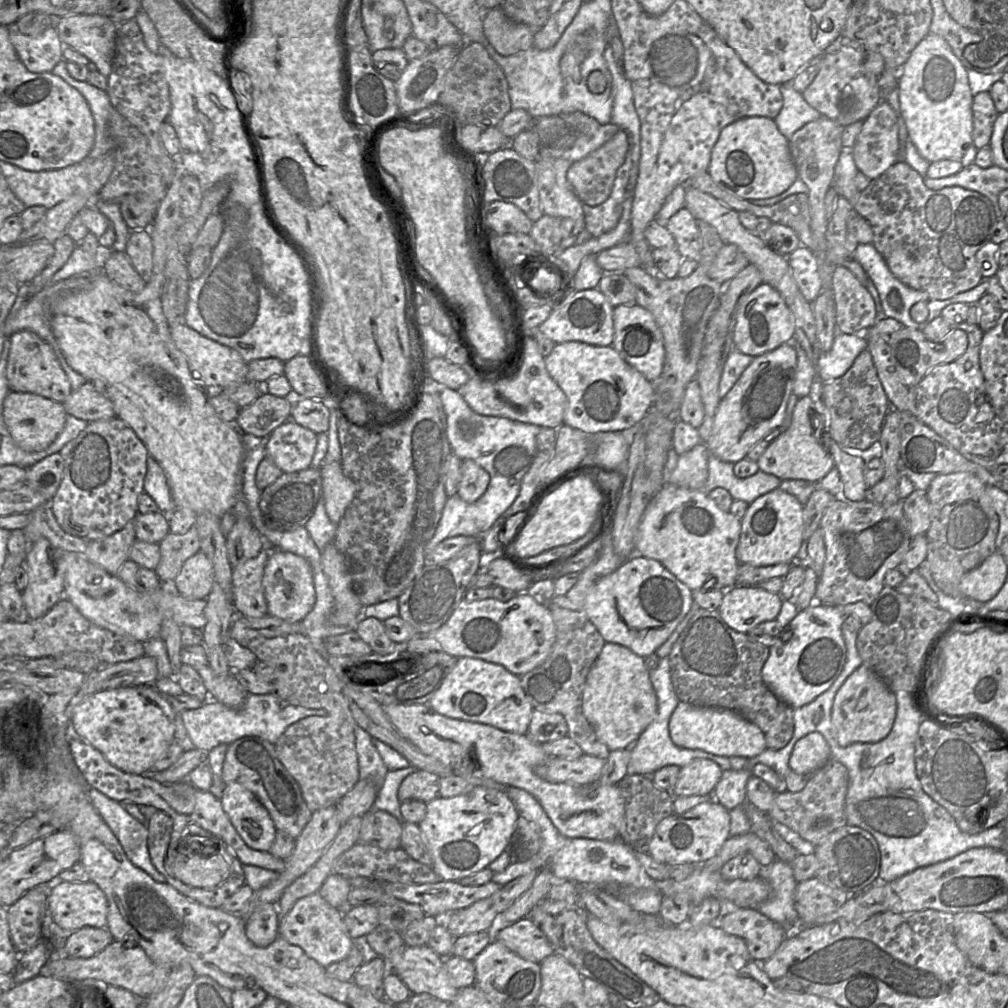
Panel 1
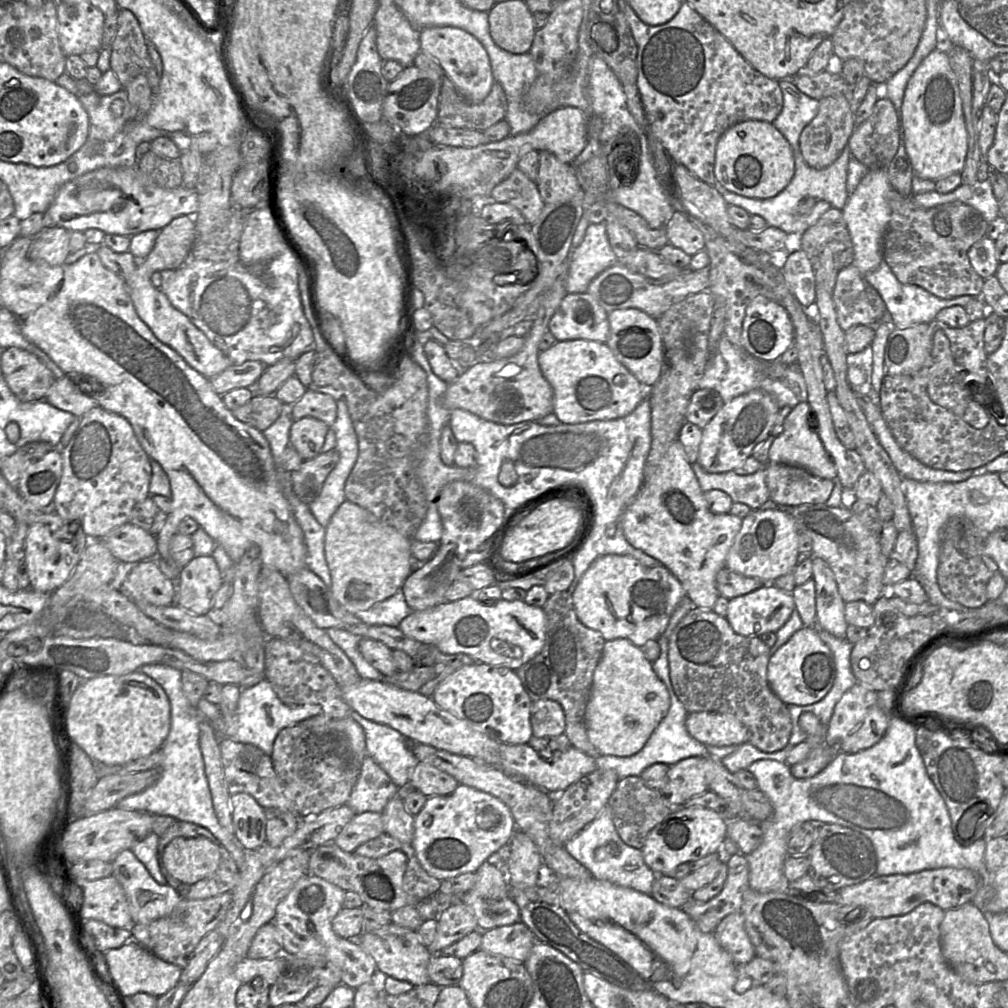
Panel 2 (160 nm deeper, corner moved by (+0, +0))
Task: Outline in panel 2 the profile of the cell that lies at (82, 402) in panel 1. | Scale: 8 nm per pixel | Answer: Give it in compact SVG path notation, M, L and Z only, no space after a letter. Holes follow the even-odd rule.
M76 376L56 379L50 387L45 401L60 410L82 418L90 410L98 407L96 400L82 392L76 384Z

